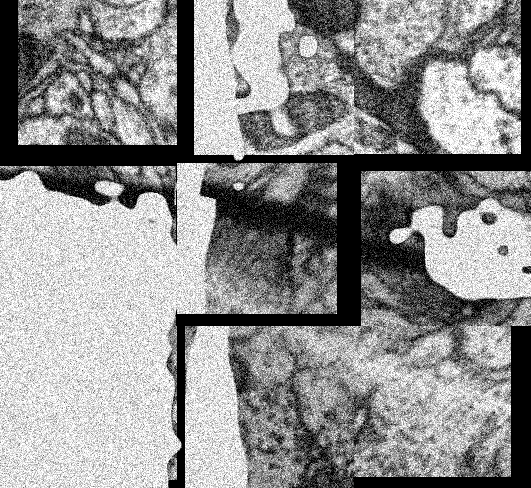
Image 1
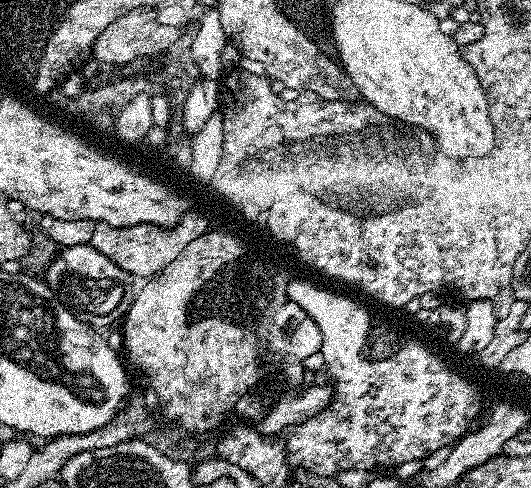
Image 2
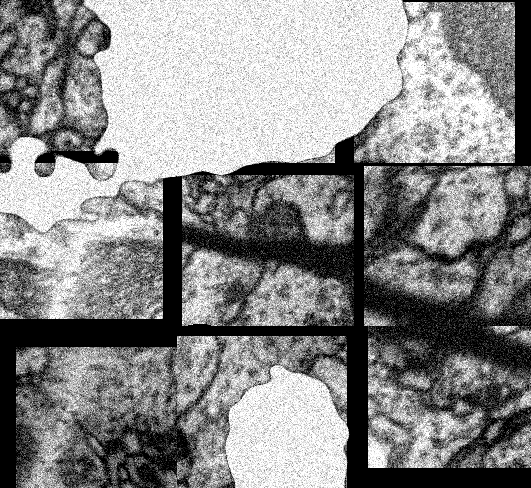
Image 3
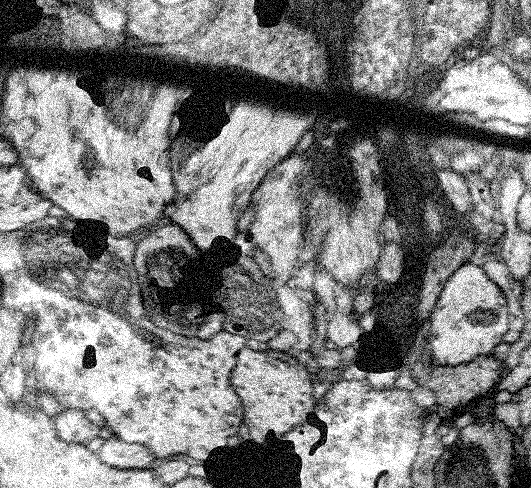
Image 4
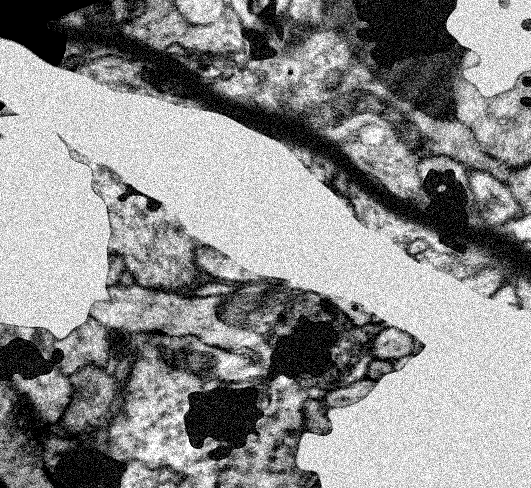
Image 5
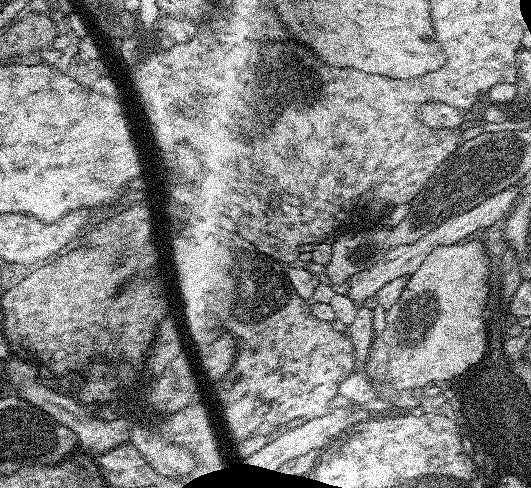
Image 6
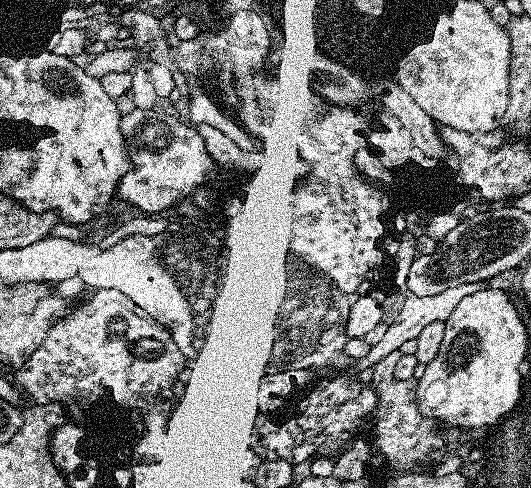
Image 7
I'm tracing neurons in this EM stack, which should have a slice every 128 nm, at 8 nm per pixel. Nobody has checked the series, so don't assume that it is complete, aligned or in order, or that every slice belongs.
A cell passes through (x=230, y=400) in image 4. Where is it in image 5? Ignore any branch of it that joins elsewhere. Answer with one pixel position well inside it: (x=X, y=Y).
(x=250, y=450)

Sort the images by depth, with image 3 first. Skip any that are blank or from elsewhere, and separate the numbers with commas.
3, 2, 6, 7, 5, 1, 4

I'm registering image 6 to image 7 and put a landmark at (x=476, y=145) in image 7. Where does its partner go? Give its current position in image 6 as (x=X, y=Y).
(x=422, y=94)

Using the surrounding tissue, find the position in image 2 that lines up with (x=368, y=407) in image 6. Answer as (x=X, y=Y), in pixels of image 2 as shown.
(x=485, y=448)

